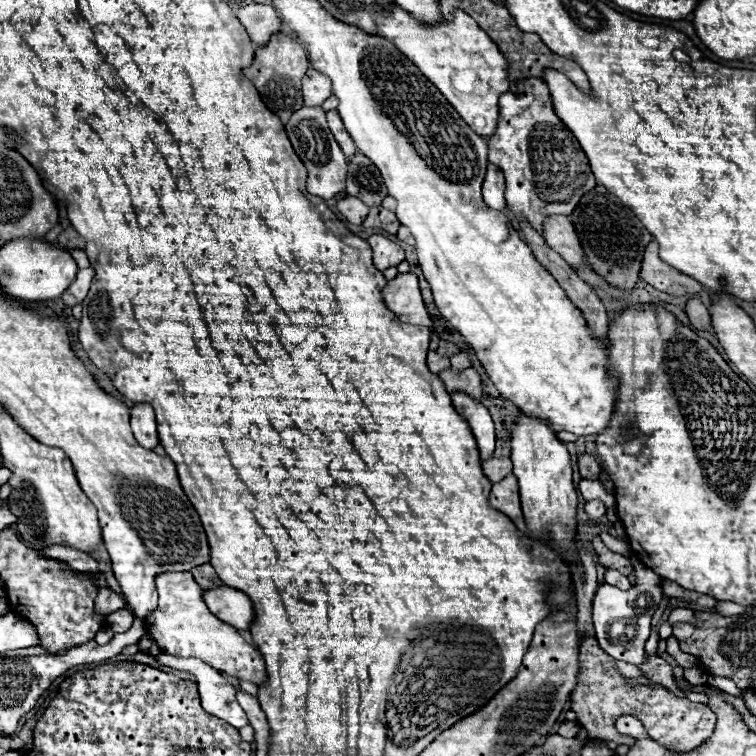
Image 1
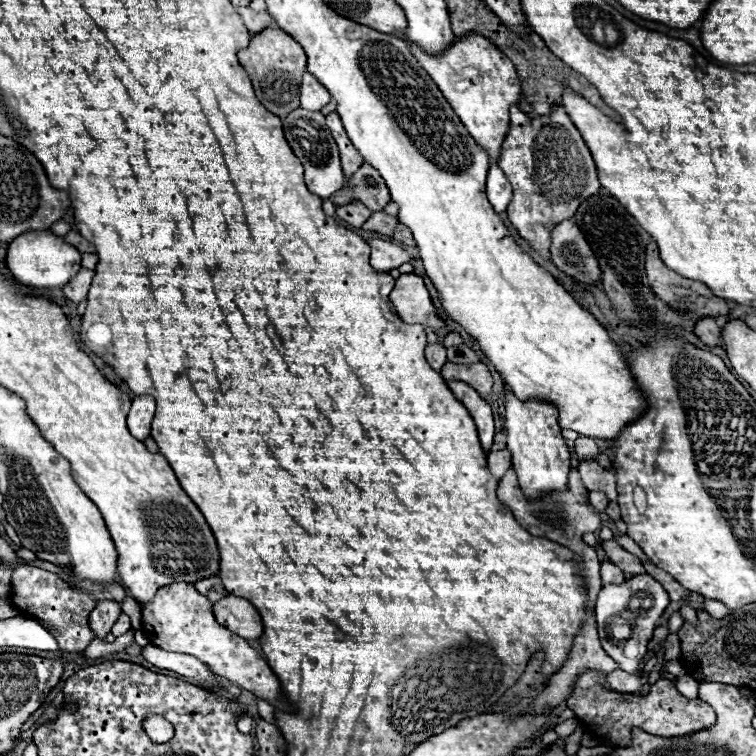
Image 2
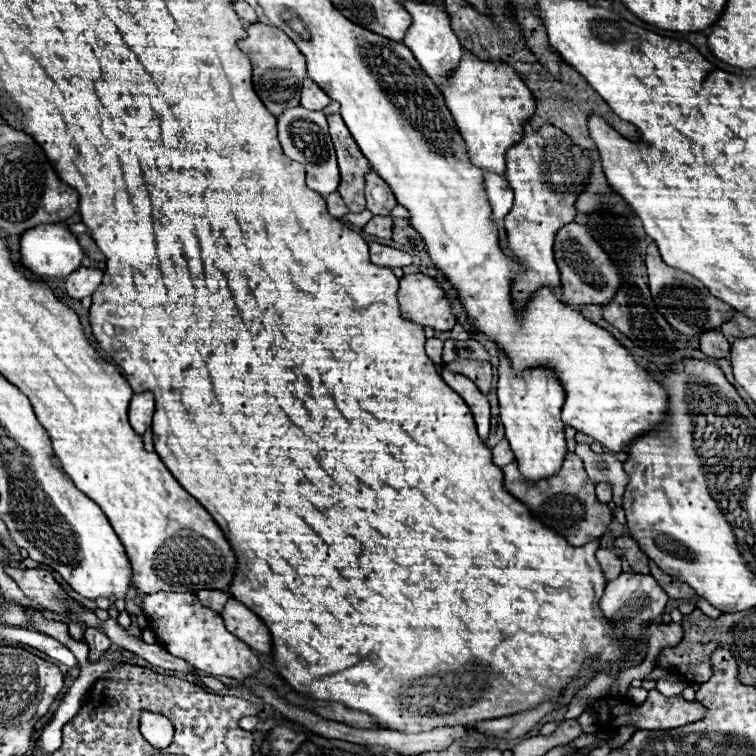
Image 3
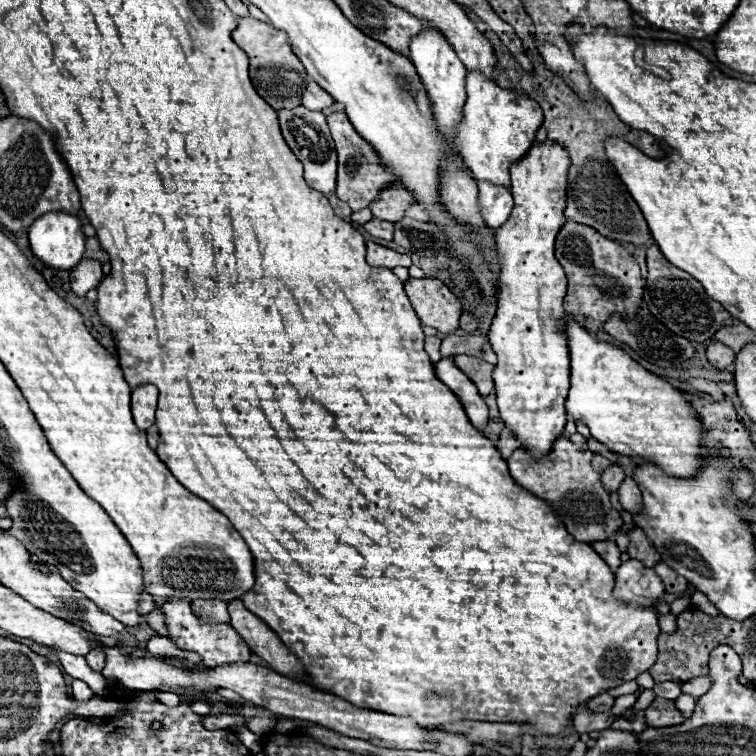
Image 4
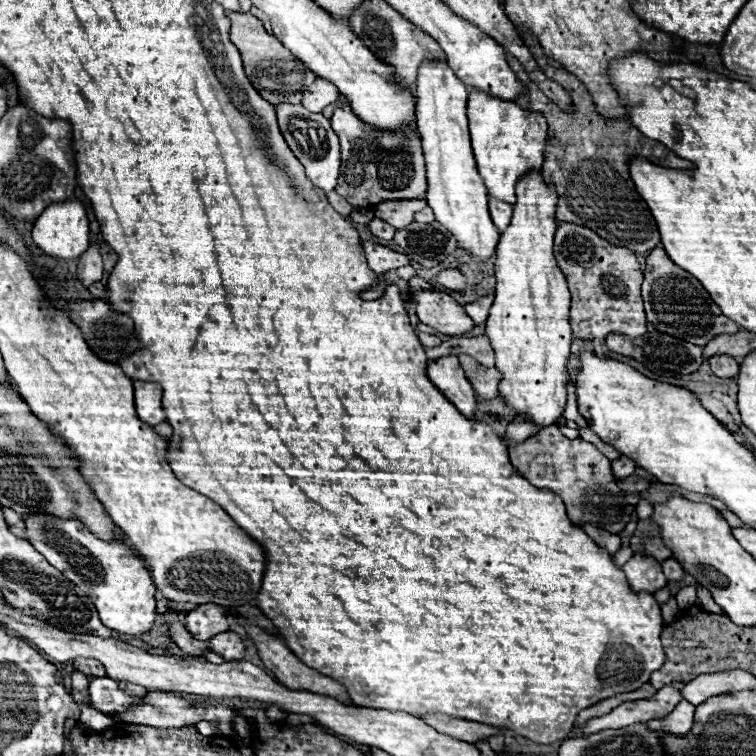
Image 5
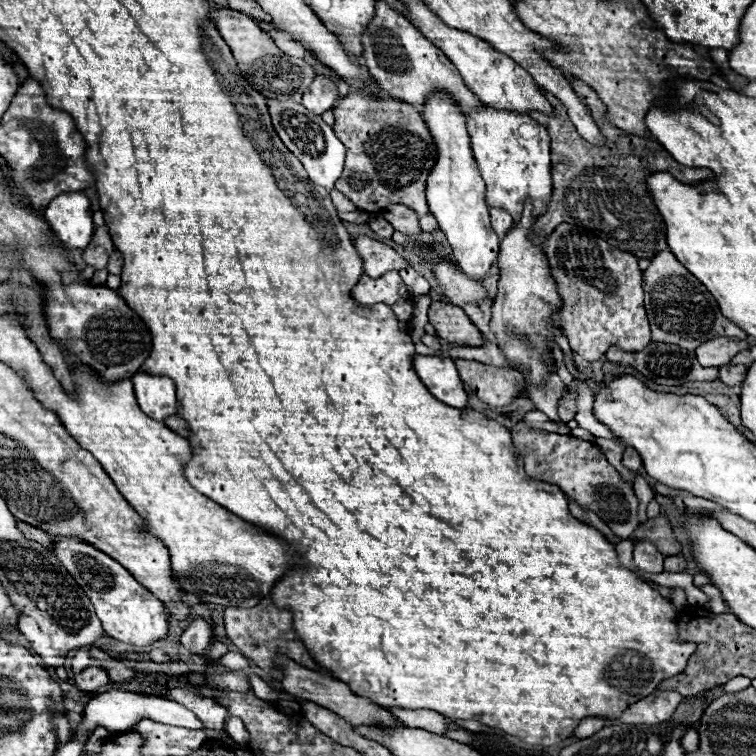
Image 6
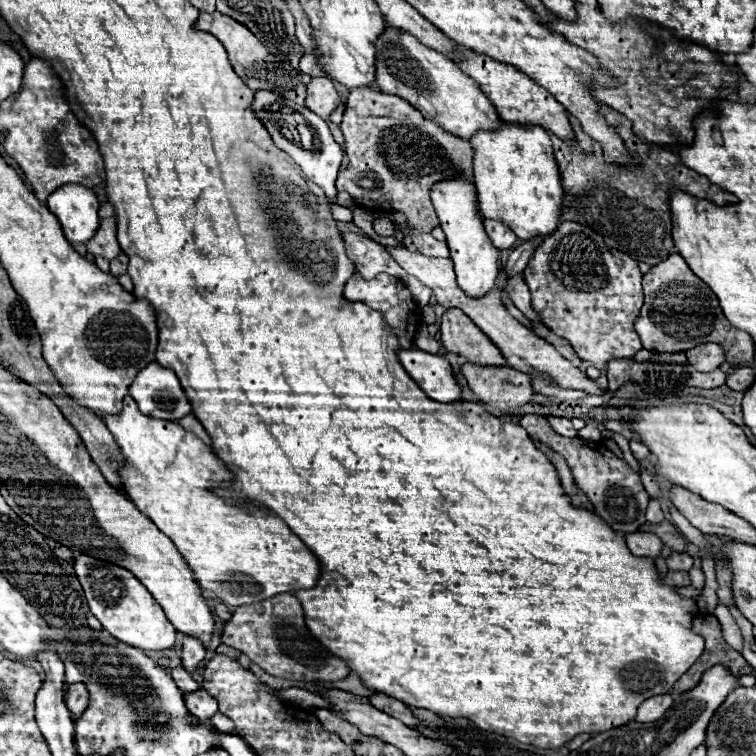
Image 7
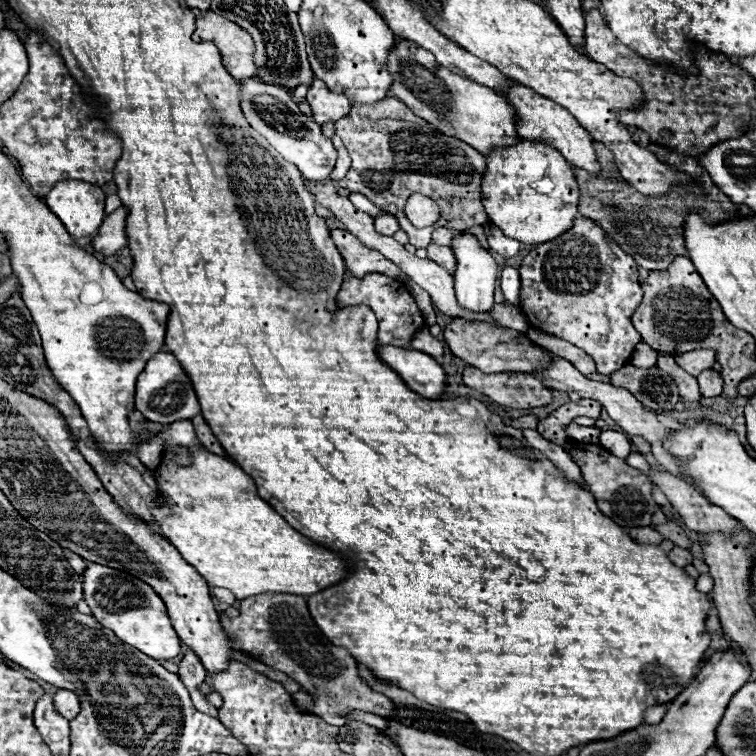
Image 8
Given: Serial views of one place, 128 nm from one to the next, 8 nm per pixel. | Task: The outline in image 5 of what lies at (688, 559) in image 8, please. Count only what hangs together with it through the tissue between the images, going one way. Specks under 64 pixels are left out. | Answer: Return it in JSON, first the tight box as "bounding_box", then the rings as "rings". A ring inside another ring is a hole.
{"bounding_box":[662,558,684,580],"rings":[[[668,558],[666,562],[662,562],[662,570],[664,570],[664,574],[666,574],[668,580],[680,580],[684,576],[682,566],[674,558]]]}

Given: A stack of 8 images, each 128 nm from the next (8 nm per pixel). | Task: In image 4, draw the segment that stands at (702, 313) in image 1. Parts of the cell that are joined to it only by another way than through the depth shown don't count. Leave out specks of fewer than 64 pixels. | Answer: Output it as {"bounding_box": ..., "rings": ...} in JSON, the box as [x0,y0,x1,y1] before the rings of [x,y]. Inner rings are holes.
{"bounding_box":[706,342,736,370],"rings":[[[720,342],[710,344],[710,346],[706,348],[706,356],[708,356],[710,364],[712,364],[714,368],[718,368],[718,370],[726,370],[726,368],[732,366],[734,360],[736,360],[736,354],[734,354],[728,346],[722,346]]]}

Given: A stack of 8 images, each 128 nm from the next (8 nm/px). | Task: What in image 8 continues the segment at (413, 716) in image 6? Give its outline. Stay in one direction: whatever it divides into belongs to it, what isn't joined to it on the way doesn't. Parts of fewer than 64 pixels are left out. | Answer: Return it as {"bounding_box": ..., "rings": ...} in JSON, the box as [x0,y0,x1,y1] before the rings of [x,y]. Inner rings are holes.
{"bounding_box":[220,594,394,726],"rings":[[[258,594],[248,598],[248,606],[240,608],[238,618],[220,616],[224,630],[230,634],[232,644],[248,656],[268,664],[274,670],[286,672],[294,678],[314,700],[312,714],[324,718],[332,726],[344,726],[344,716],[350,710],[372,712],[378,716],[394,714],[394,704],[384,694],[374,692],[358,674],[356,660],[346,648],[334,646],[322,630],[314,624],[308,602],[304,596],[292,594]]]}

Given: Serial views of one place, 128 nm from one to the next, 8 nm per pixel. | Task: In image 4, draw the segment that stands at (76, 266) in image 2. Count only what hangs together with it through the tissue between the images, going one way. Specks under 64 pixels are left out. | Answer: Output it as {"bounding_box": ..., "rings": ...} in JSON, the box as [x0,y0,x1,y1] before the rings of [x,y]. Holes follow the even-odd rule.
{"bounding_box":[28,214,86,270],"rings":[[[44,214],[30,226],[28,236],[34,254],[52,268],[70,270],[84,256],[86,236],[74,214]]]}

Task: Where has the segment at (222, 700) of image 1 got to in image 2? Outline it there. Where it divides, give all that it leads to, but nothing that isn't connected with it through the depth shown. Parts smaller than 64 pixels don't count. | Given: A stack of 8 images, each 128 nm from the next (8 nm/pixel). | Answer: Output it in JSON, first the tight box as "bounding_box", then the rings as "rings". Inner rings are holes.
{"bounding_box":[142,644,220,694],"rings":[[[148,644],[146,648],[142,648],[142,656],[154,664],[156,668],[164,668],[164,670],[172,670],[178,672],[182,676],[194,678],[196,682],[200,682],[202,686],[206,686],[210,692],[220,694],[220,684],[214,678],[214,674],[210,674],[210,670],[194,656],[188,654],[174,654],[174,652],[166,652],[166,650],[158,650],[158,646]]]}

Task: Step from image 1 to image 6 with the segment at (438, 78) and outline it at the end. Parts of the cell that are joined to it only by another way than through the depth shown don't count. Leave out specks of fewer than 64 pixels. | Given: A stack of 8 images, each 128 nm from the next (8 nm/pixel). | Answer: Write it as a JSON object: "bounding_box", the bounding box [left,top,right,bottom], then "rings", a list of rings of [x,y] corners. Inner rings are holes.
{"bounding_box":[466,106,552,222],"rings":[[[488,106],[470,112],[466,124],[470,144],[474,148],[474,160],[486,182],[486,204],[506,210],[514,218],[514,222],[522,218],[526,200],[530,200],[534,206],[532,208],[534,218],[546,214],[546,202],[550,202],[550,190],[552,190],[550,138],[546,128],[540,126],[536,120],[532,120],[528,114],[494,110]],[[536,126],[540,126],[538,134]]]}

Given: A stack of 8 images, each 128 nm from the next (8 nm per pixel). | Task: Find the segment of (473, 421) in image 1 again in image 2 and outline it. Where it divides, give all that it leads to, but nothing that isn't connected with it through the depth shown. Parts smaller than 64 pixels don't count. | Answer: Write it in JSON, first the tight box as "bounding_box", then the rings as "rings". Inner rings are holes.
{"bounding_box":[448,380,494,452],"rings":[[[450,380],[448,388],[468,408],[470,416],[474,418],[474,422],[478,426],[478,436],[480,436],[482,448],[488,452],[492,446],[492,438],[494,438],[494,418],[492,418],[490,404],[472,386],[466,386],[466,382]]]}

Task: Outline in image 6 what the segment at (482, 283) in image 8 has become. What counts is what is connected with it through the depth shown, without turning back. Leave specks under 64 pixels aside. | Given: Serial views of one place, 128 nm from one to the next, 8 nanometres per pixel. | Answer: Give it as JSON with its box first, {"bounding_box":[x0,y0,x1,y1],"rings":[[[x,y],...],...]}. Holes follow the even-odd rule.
{"bounding_box":[422,94,500,280],"rings":[[[432,94],[424,106],[422,116],[438,148],[438,160],[428,176],[426,186],[430,212],[436,216],[440,230],[446,234],[452,246],[454,262],[460,266],[460,270],[472,280],[482,280],[498,258],[500,238],[492,232],[490,226],[488,206],[484,200],[486,186],[472,158],[466,118],[460,114],[458,106],[450,98],[446,98],[446,94]]]}

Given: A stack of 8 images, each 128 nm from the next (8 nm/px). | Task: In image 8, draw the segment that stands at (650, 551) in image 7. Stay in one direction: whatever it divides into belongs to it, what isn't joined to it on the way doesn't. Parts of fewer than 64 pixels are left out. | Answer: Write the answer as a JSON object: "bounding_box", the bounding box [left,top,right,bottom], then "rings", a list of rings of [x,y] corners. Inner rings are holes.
{"bounding_box":[628,528,664,544],"rings":[[[634,528],[634,530],[628,530],[630,536],[638,542],[638,544],[660,544],[664,538],[662,534],[658,534],[654,528]]]}

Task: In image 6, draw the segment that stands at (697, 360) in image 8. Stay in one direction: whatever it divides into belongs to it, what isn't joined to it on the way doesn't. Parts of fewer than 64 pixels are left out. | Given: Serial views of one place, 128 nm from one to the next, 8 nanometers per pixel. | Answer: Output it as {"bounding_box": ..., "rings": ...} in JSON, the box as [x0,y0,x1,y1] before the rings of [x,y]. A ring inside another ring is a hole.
{"bounding_box":[696,338,750,368],"rings":[[[714,338],[710,342],[704,342],[702,346],[698,346],[696,358],[700,362],[700,366],[706,368],[720,368],[730,364],[730,360],[742,352],[750,348],[750,340],[734,340],[734,338]]]}

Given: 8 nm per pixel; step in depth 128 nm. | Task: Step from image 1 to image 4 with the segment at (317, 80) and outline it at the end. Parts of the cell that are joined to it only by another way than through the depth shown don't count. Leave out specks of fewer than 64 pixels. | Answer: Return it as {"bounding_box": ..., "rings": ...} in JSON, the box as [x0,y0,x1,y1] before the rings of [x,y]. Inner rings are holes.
{"bounding_box":[302,82,334,112],"rings":[[[310,82],[306,86],[304,96],[302,96],[302,106],[306,106],[308,110],[320,112],[332,104],[334,104],[334,98],[330,98],[330,94],[326,94],[326,90],[322,90],[316,82]]]}

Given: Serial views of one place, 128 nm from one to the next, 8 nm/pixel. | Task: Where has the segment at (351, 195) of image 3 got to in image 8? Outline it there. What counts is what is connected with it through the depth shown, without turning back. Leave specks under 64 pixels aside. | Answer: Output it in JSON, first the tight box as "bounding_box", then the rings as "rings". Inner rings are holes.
{"bounding_box":[334,96,488,248],"rings":[[[388,96],[382,102],[370,106],[354,104],[350,114],[334,124],[334,132],[336,136],[342,138],[346,150],[352,156],[352,166],[338,184],[342,188],[348,188],[350,192],[364,194],[370,202],[378,206],[396,208],[396,214],[400,214],[396,216],[400,228],[410,236],[410,244],[414,248],[426,248],[430,244],[430,234],[436,228],[466,230],[470,226],[480,226],[488,222],[488,214],[484,212],[482,194],[480,194],[482,164],[486,170],[486,158],[466,142],[452,136],[444,136],[442,132],[434,130],[434,126],[414,116],[408,110],[408,106],[402,104],[398,98]],[[378,120],[402,120],[404,132],[372,132],[372,124]],[[404,142],[408,142],[408,146],[382,146],[382,144],[404,144]],[[414,192],[422,192],[430,196],[442,208],[442,216],[436,224],[416,230],[408,222],[408,218],[402,216],[404,214],[402,208],[410,198],[410,194]]]}

